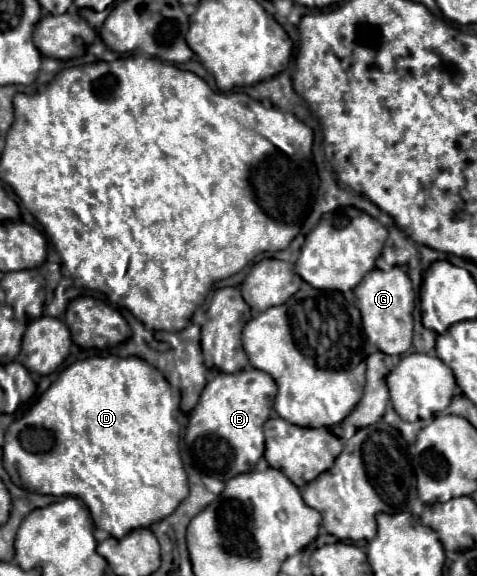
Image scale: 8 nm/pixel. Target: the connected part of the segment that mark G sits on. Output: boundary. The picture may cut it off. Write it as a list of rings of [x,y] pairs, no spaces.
[[[393,267],[389,271],[373,269],[371,273],[367,273],[367,277],[355,287],[355,305],[361,311],[363,329],[371,345],[375,345],[379,351],[387,355],[401,355],[411,349],[411,337],[413,337],[411,313],[415,307],[415,295],[411,279],[403,269],[399,267]]]

